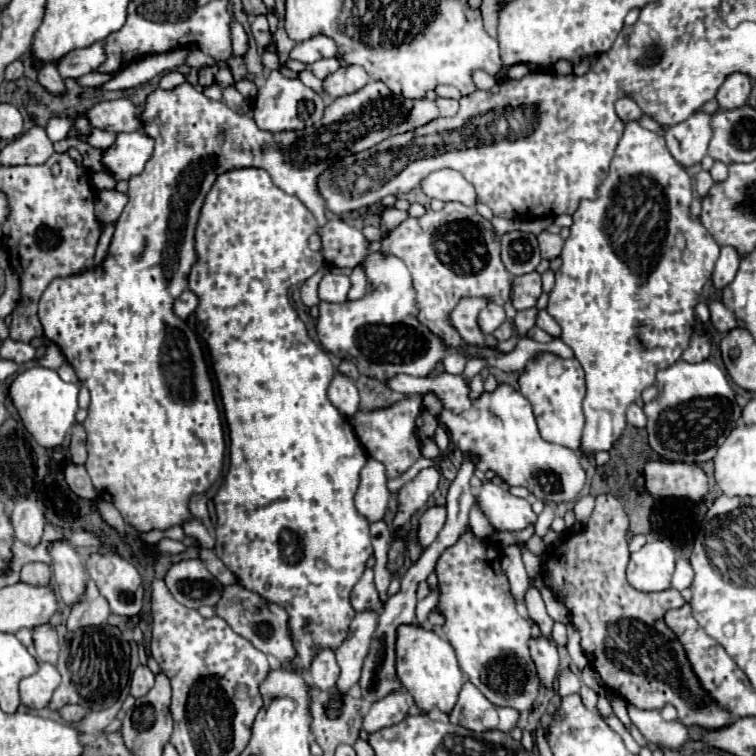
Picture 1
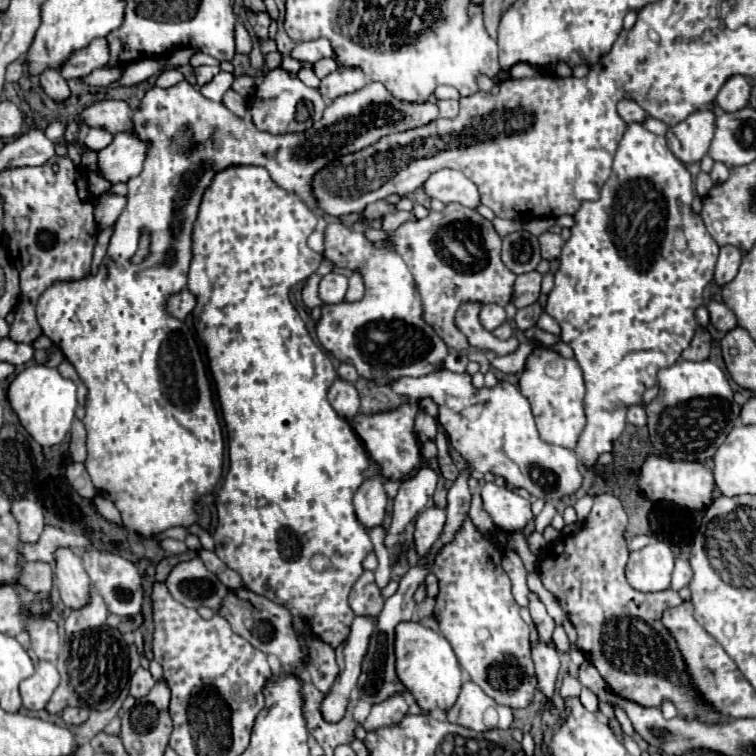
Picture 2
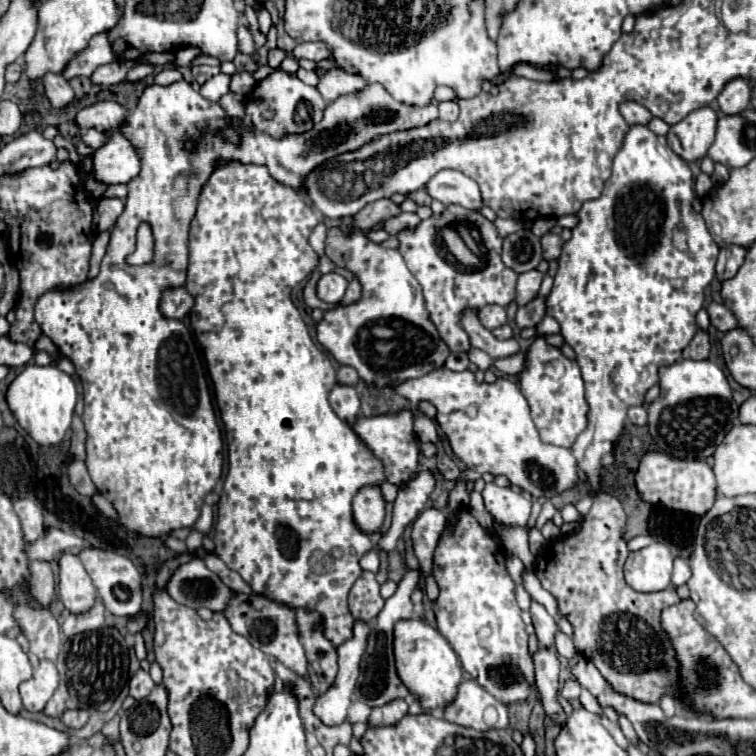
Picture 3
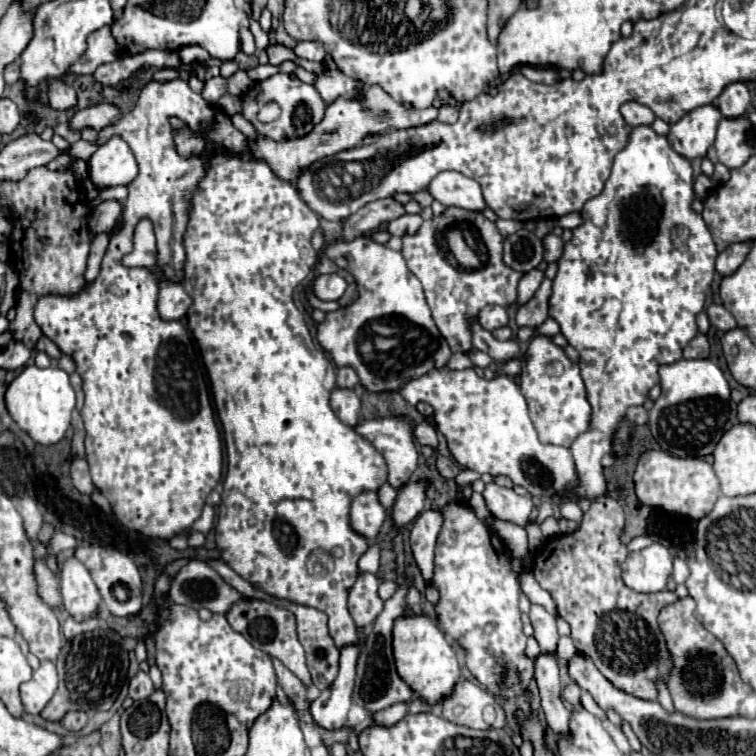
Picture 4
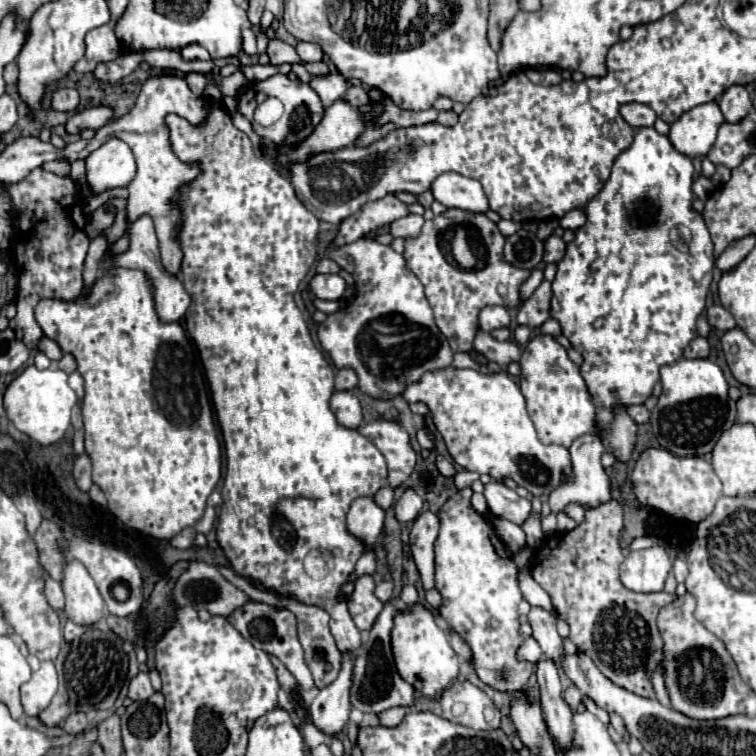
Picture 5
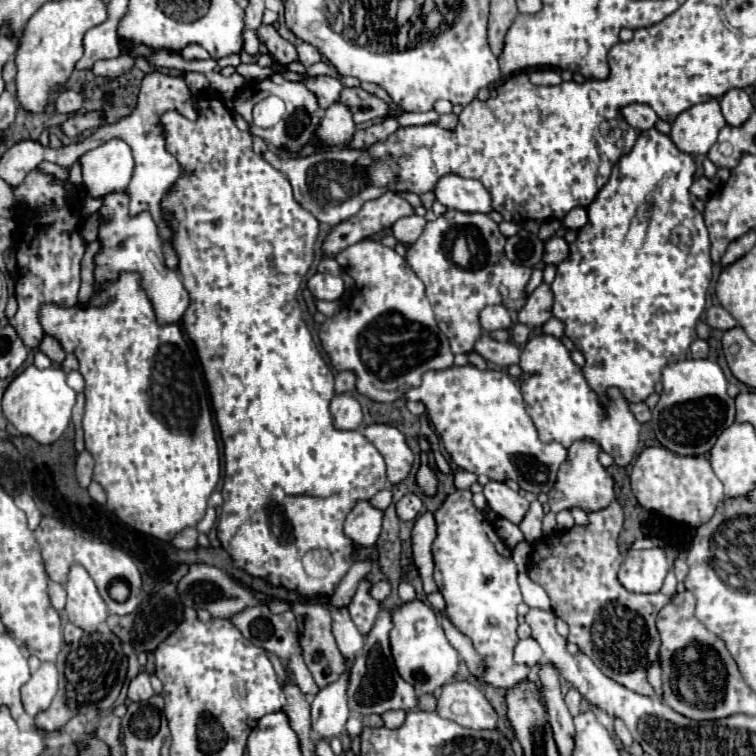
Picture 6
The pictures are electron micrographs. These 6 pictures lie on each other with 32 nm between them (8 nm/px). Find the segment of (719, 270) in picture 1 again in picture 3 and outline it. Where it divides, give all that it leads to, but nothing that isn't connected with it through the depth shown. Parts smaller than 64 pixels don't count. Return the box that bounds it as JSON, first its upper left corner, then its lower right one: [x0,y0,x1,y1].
[716,246,748,280]

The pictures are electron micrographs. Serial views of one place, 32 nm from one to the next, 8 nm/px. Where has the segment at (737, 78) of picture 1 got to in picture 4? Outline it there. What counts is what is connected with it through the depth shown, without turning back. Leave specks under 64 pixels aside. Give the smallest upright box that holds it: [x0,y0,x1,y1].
[718,82,750,120]

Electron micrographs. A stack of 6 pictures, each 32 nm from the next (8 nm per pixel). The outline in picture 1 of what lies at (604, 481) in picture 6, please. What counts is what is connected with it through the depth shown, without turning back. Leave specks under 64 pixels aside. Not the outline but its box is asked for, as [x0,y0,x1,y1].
[546,122,720,458]

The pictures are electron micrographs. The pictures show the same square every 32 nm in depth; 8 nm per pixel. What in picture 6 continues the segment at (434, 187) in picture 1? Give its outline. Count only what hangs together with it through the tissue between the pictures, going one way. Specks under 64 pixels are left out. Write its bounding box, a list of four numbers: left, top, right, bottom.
[434,174,492,214]

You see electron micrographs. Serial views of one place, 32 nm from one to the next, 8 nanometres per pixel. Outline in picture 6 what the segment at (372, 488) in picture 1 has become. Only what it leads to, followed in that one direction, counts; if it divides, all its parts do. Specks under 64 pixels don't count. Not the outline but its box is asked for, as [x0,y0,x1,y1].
[344,502,382,548]

